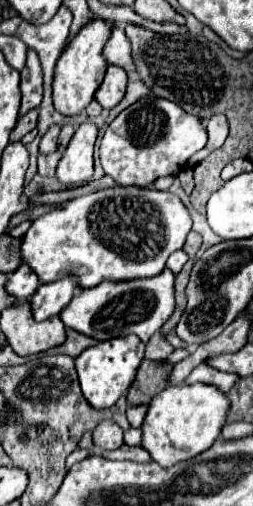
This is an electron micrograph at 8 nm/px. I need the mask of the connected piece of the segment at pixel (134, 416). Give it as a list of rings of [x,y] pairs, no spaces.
[[[138,405],[138,407],[128,407],[126,411],[126,417],[128,417],[128,423],[132,427],[140,427],[142,425],[142,419],[144,419],[144,413],[146,413],[146,407]]]

